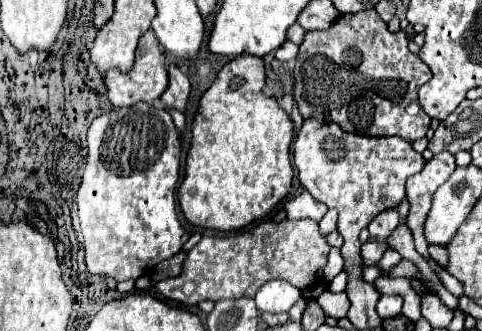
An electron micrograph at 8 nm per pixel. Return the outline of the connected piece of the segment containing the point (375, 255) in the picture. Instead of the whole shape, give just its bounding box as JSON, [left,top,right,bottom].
[362,240,386,266]

